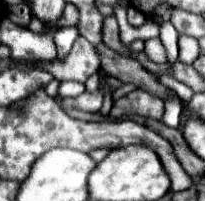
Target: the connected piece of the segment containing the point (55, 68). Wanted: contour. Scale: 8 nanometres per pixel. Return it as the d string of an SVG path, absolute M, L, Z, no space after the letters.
M78 37L72 51L64 61L52 61L52 63L40 63L38 67L50 71L58 81L80 81L84 83L92 73L100 69L98 53L94 45L90 45L84 37Z

